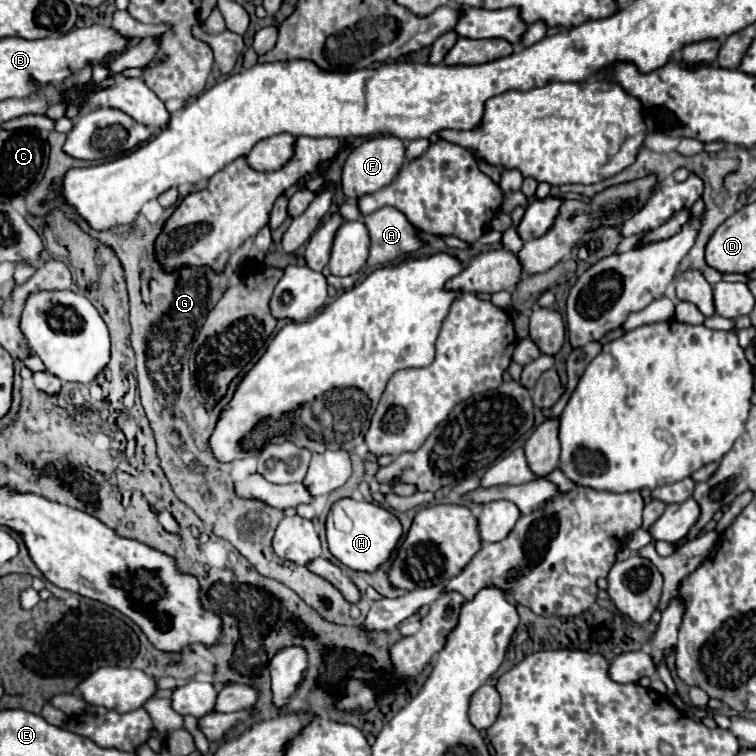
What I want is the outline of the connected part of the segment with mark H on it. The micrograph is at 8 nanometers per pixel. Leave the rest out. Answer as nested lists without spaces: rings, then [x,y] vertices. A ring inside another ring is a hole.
[[[341,498],[331,506],[327,514],[325,530],[327,530],[327,542],[331,554],[345,566],[365,572],[373,572],[377,570],[379,564],[389,560],[395,544],[401,538],[401,524],[391,512],[387,512],[379,504],[365,500],[359,502],[353,498]]]

